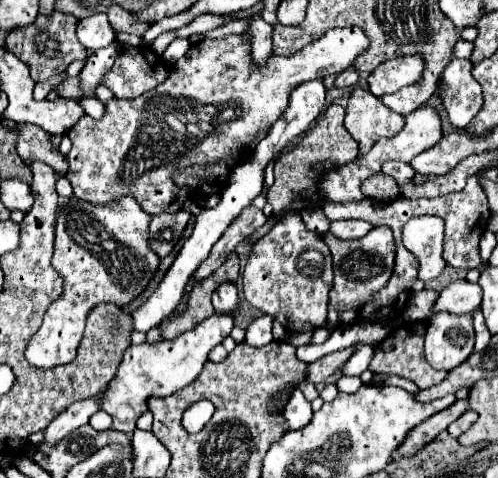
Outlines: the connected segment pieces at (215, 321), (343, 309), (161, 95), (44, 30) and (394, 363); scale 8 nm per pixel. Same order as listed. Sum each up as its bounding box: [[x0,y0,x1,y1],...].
[[98,313,234,433],[322,227,396,323],[66,27,370,215],[6,11,88,81],[370,321,448,389]]

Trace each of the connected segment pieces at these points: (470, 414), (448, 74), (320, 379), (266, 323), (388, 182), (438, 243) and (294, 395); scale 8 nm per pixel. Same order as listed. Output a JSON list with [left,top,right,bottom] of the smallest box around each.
[[448,409,478,437],[442,59,482,129],[306,349,356,385],[246,315,272,347],[362,171,400,203],[402,215,446,281],[284,389,312,431]]

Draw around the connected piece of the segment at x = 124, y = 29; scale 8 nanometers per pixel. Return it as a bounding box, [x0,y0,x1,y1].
[108,3,150,37]

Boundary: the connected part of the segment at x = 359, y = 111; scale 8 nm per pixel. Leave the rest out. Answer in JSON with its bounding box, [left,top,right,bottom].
[346,89,404,153]

